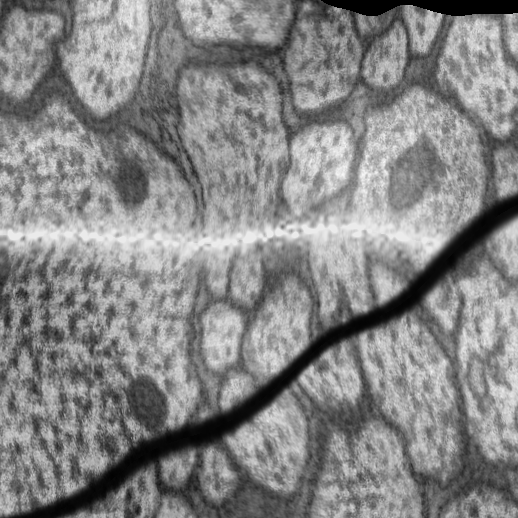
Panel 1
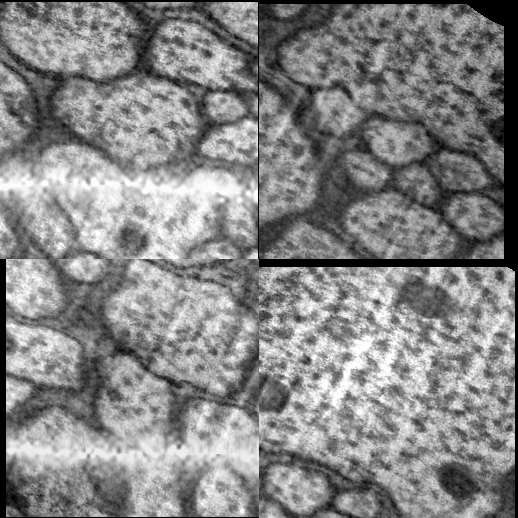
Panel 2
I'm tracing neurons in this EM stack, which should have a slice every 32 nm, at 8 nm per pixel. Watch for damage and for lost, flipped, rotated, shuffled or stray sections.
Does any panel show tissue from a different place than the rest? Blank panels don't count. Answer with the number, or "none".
none

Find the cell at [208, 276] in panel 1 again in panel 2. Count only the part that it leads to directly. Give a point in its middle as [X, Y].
[363, 503]

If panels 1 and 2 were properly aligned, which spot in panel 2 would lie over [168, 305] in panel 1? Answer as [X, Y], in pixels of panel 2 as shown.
[341, 448]

